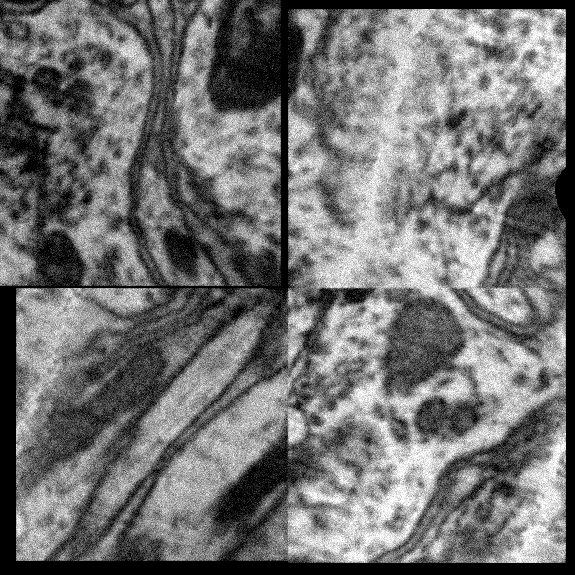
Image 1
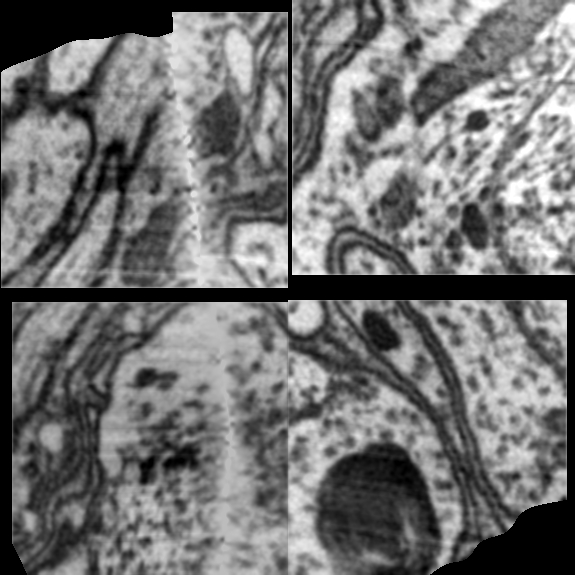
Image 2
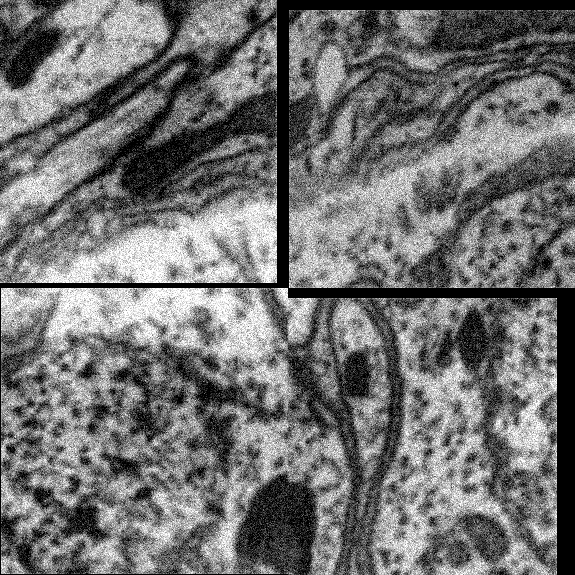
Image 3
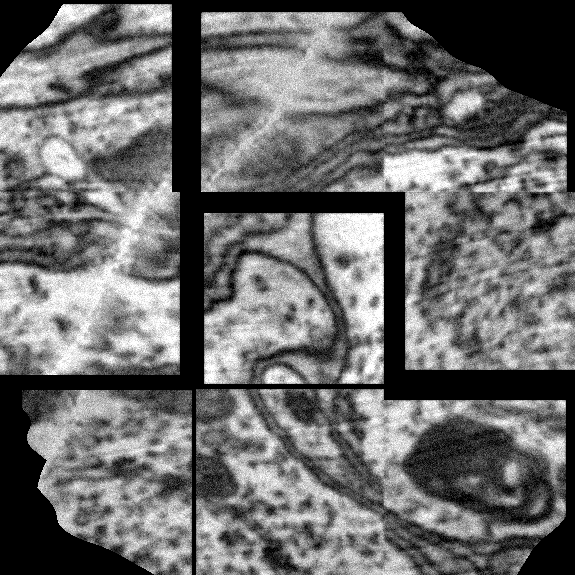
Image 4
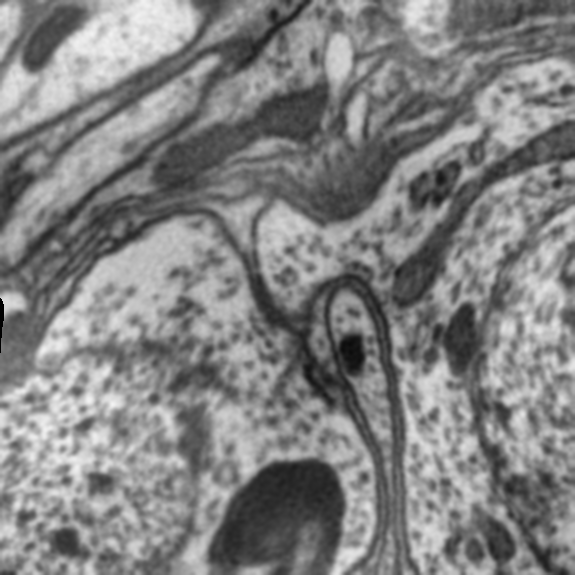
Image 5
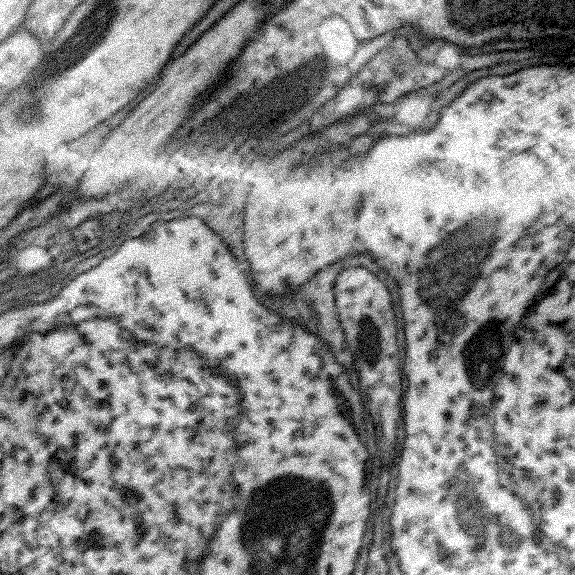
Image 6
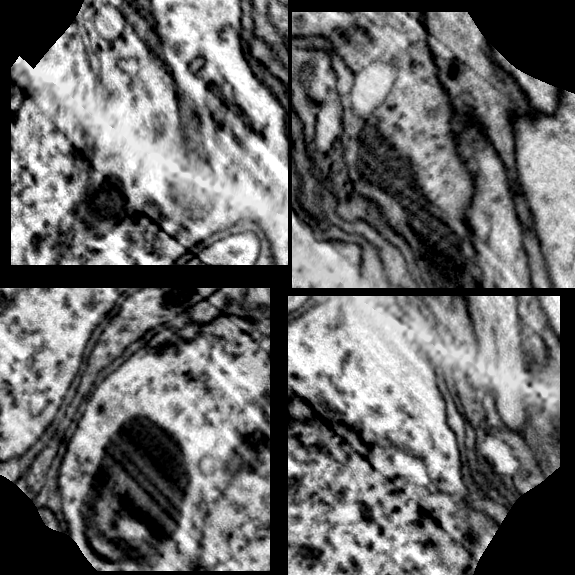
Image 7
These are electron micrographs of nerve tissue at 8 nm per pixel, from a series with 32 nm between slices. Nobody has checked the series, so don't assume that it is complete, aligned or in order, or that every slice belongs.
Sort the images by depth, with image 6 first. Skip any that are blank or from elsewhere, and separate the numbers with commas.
6, 1, 4, 7, 5, 3, 2

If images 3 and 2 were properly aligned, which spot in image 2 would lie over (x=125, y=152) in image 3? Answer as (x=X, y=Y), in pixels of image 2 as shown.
(x=113, y=250)

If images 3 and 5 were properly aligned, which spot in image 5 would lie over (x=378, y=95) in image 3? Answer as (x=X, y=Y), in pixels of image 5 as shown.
(x=388, y=88)

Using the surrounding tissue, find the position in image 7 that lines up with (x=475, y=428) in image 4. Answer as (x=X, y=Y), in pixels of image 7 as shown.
(x=177, y=498)

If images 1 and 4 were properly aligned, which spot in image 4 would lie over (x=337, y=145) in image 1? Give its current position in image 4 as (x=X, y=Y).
(x=461, y=331)

